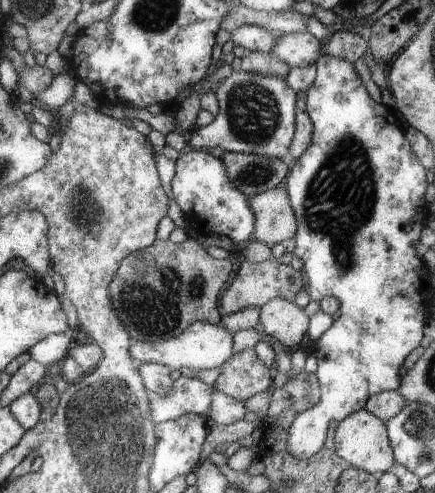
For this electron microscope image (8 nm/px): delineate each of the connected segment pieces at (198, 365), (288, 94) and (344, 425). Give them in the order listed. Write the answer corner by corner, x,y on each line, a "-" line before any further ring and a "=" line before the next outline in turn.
194,323
180,336
161,343
133,341
129,353
141,363
156,363
170,367
172,371
180,368
191,368
195,372
210,370
210,368
223,366
232,356
232,334
230,331
222,330
221,325
=
237,67
223,80
215,95
220,112
212,123
195,130
189,141
191,148
209,151
212,147
220,146
231,153
248,153
280,160
289,153
296,136
295,112
298,108
297,94
286,84
286,80
247,73
=
365,408
346,417
338,423
335,430
335,449
339,457
342,457
352,467
358,467
373,475
379,475
390,470
396,460
389,433
384,422
377,415
373,415

